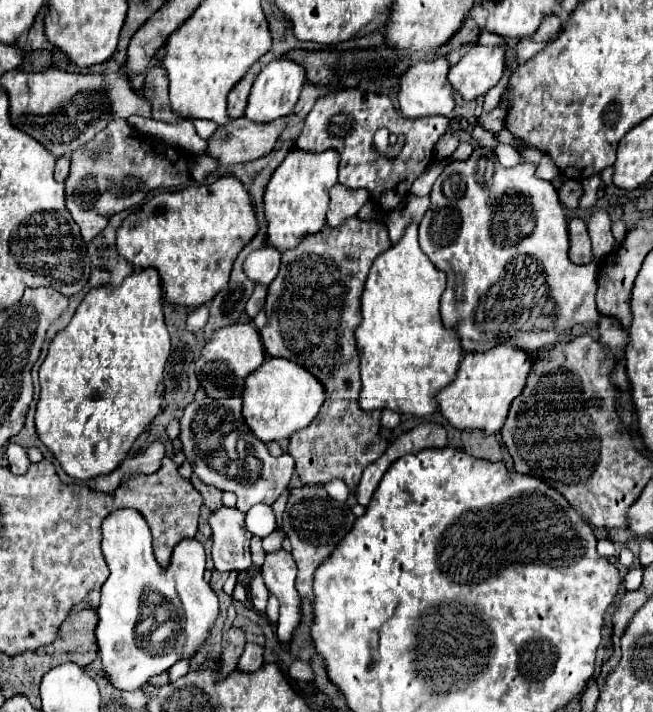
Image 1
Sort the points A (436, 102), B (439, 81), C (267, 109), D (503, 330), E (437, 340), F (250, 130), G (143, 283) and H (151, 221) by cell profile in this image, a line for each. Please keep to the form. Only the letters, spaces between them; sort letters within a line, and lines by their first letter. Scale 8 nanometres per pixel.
A B
C
D
E
F
G
H

